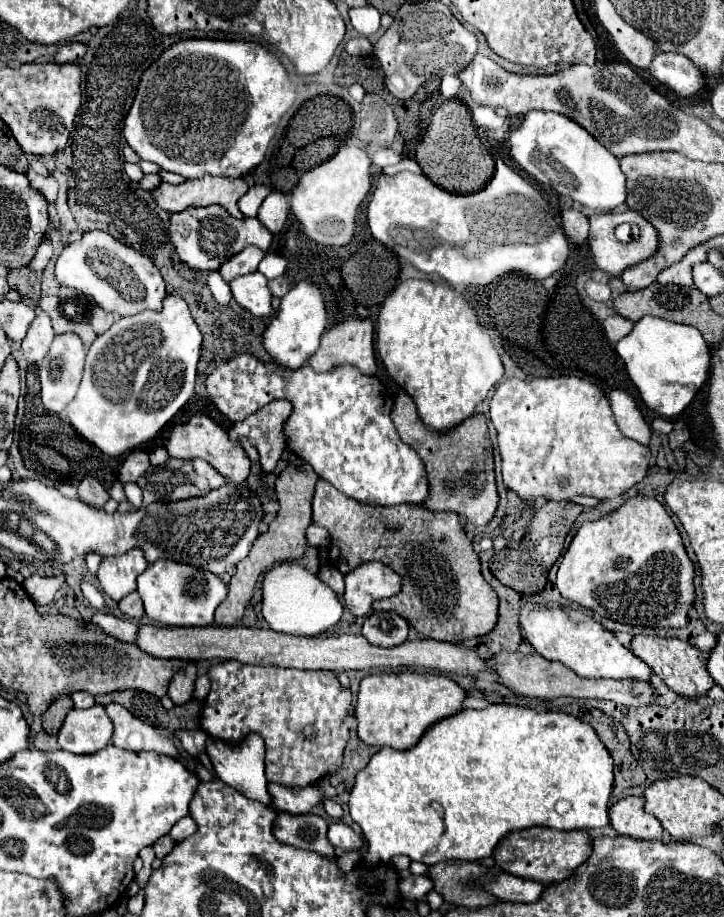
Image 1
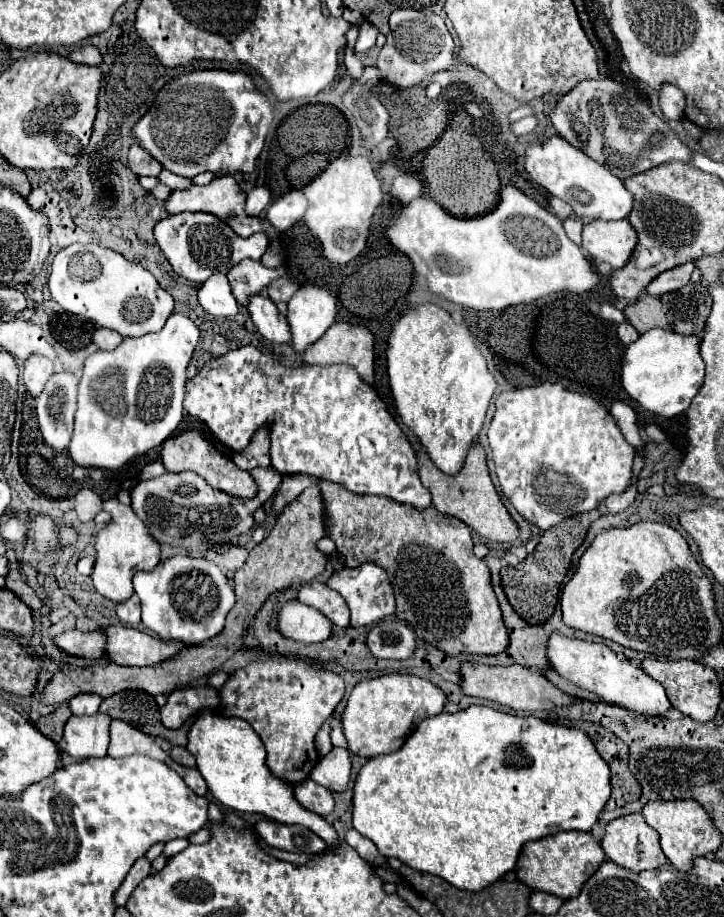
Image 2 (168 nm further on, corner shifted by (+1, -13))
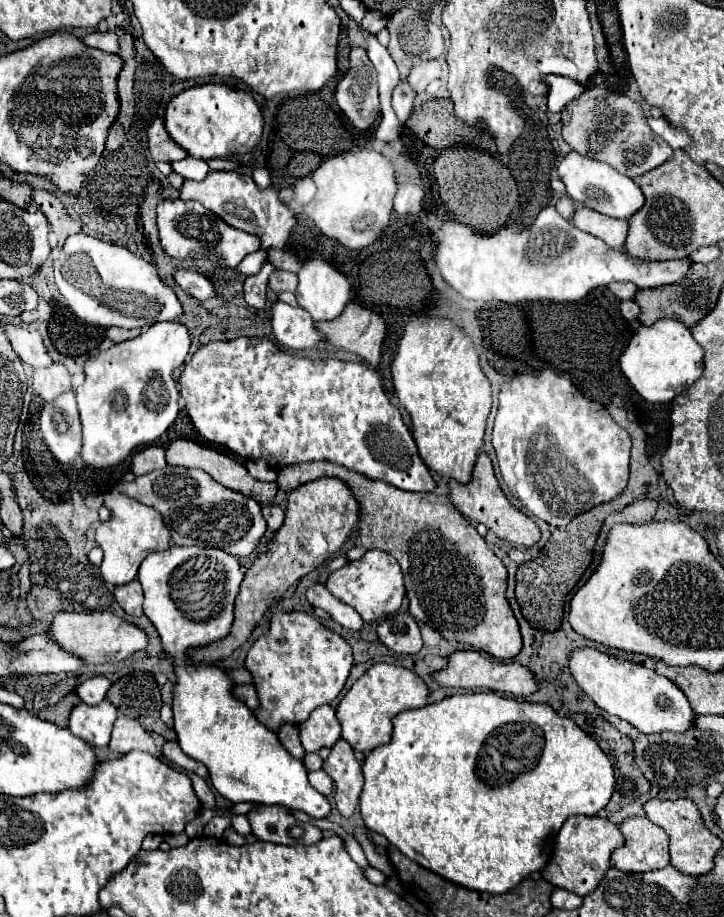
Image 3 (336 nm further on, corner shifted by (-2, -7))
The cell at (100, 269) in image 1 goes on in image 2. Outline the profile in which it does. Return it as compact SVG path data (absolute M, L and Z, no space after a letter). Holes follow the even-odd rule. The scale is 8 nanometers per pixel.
M73 243L61 249L51 265L49 291L65 311L89 319L99 327L115 329L123 337L157 331L173 313L173 297L159 287L147 269L101 245Z

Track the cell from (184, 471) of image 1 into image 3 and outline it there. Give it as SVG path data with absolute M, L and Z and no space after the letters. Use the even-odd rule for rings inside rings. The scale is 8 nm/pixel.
M168 465L164 469L140 475L132 483L118 483L118 491L148 507L154 507L168 525L176 545L214 547L236 557L248 557L266 531L266 521L258 501L222 487L210 475L198 469Z

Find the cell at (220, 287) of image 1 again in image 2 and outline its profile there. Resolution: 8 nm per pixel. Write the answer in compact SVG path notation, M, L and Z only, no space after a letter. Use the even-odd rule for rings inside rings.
M221 273L209 277L201 285L199 303L207 313L215 317L235 317L237 315L237 301L231 295L227 277Z

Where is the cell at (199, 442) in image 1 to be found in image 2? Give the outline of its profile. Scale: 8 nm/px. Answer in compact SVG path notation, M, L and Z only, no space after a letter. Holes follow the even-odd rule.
M195 429L167 439L163 443L163 449L161 449L161 461L163 461L167 471L175 471L175 473L193 471L193 473L201 475L213 489L219 489L219 491L229 493L233 497L255 497L255 493L257 493L257 487L255 487L255 481L251 479L251 475L247 471L239 469L237 465L233 465L233 461L227 455L217 451L213 447L213 443L207 441Z

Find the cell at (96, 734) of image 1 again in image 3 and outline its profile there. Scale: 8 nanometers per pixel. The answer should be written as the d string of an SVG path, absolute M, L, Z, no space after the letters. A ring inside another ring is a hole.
M104 699L98 705L78 703L70 713L70 731L94 747L106 747L110 741L112 725L118 717L116 707Z

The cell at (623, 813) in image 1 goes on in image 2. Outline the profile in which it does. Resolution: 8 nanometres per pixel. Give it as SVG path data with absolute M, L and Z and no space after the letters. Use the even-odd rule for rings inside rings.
M631 813L625 817L617 817L613 821L607 823L605 827L605 837L601 841L601 849L605 851L607 859L615 861L617 865L629 869L629 871L645 871L645 869L659 869L667 857L663 855L661 847L659 847L659 837L657 831L651 829L641 813Z

